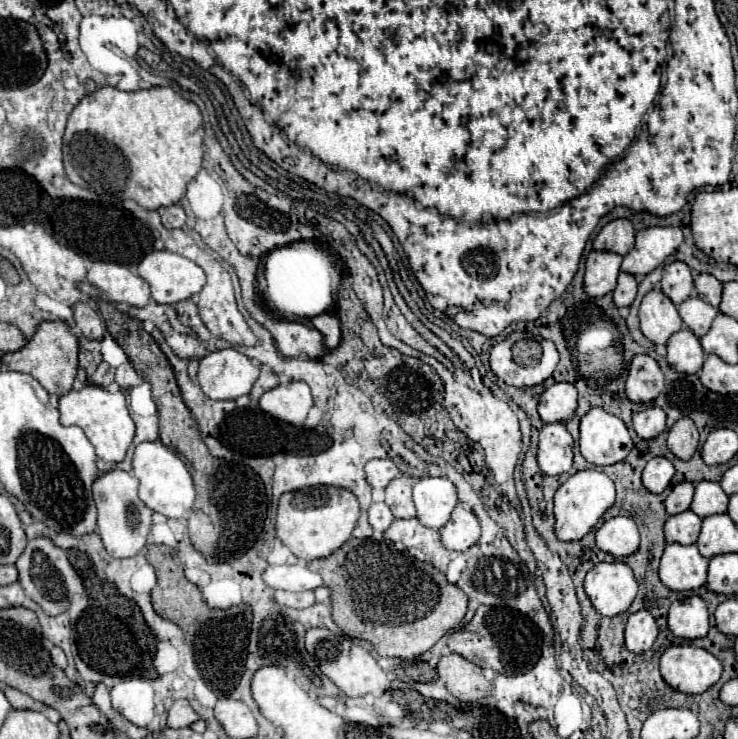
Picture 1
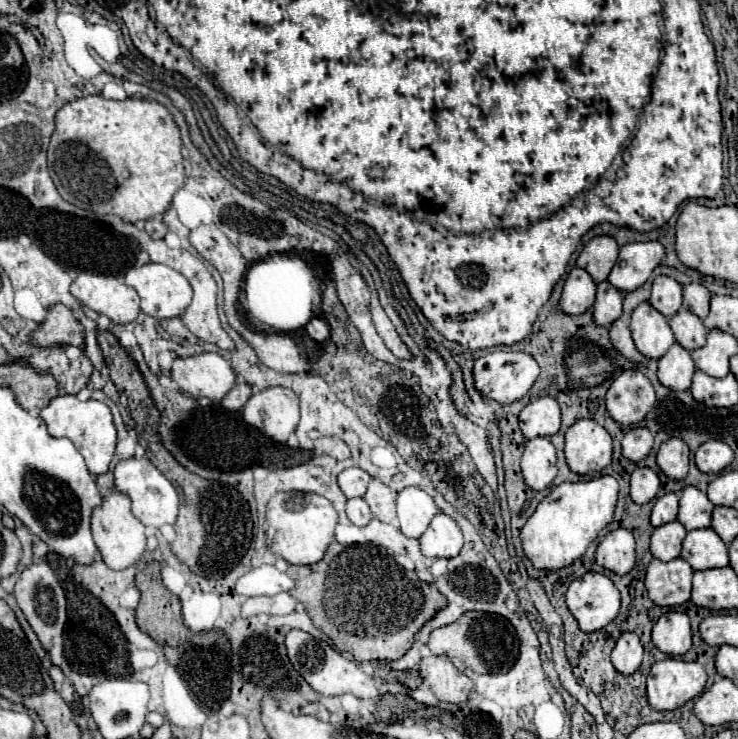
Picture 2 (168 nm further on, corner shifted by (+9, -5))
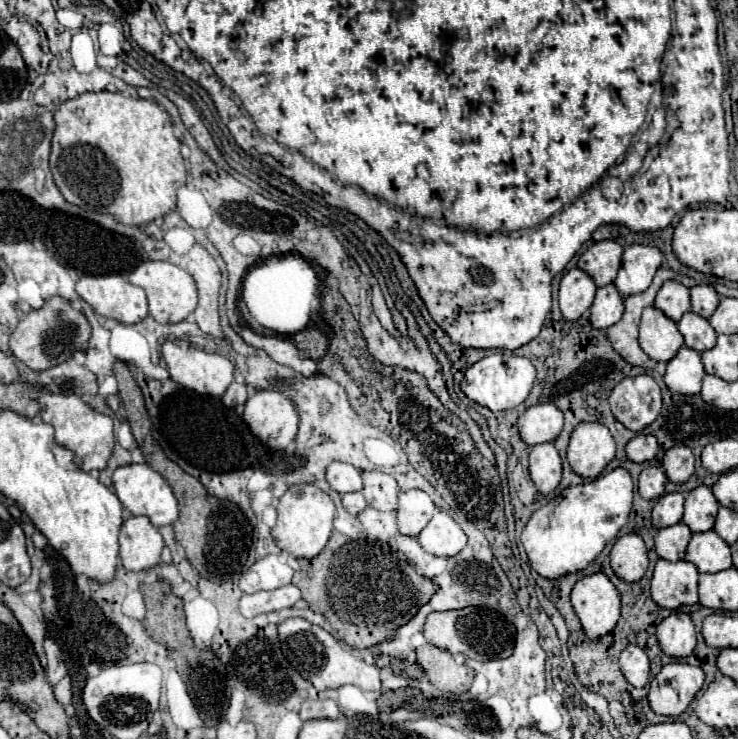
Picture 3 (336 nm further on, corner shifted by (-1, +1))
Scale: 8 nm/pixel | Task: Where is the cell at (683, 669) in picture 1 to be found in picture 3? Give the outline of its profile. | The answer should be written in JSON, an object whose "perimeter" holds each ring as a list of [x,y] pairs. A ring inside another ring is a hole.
{"perimeter":[[[669,663],[651,681],[649,705],[657,715],[679,717],[703,687],[705,673],[701,667],[687,663]]]}

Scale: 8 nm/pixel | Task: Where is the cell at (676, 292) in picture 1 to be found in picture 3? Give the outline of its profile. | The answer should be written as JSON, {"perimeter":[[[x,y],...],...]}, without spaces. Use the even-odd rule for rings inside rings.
{"perimeter":[[[667,281],[655,297],[655,307],[677,323],[683,317],[683,313],[691,309],[689,301],[689,289],[685,285],[681,285],[679,281]]]}

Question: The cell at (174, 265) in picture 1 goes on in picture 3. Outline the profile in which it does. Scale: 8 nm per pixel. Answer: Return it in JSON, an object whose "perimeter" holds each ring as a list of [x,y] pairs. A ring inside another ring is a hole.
{"perimeter":[[[145,261],[129,275],[129,281],[147,293],[149,315],[161,325],[185,321],[197,307],[197,289],[193,277],[169,261]]]}

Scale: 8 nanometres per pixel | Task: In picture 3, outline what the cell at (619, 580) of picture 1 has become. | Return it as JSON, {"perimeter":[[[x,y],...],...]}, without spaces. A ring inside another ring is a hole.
{"perimeter":[[[603,573],[579,579],[571,591],[571,605],[589,639],[611,633],[621,613],[619,593]]]}

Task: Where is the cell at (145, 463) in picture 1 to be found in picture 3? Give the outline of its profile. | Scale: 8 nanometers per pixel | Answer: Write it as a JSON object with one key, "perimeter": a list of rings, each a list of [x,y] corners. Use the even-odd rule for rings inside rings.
{"perimeter":[[[147,463],[125,465],[125,467],[115,469],[115,473],[113,473],[113,487],[115,487],[115,495],[119,497],[119,501],[123,503],[123,507],[125,507],[131,515],[143,515],[143,517],[147,517],[155,527],[171,525],[171,523],[175,523],[177,517],[179,517],[179,507],[177,507],[175,495],[171,493],[171,487],[169,487],[167,481],[163,481],[163,477],[159,477],[159,473],[155,473]]]}

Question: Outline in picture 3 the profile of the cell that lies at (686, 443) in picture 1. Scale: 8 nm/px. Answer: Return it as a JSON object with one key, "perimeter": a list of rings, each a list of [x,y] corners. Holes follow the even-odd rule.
{"perimeter":[[[685,445],[671,447],[663,457],[663,469],[671,483],[687,483],[695,473],[695,457],[693,451]]]}

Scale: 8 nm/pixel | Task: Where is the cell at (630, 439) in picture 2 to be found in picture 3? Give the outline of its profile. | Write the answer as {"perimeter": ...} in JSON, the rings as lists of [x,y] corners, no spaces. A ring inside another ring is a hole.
{"perimeter":[[[639,433],[637,437],[633,437],[627,447],[625,447],[627,459],[631,459],[633,463],[643,463],[643,461],[651,461],[657,453],[657,439],[653,435],[645,435]]]}

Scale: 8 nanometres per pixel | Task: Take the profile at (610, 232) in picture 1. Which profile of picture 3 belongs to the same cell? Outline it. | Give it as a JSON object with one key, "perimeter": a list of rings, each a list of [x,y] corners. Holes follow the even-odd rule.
{"perimeter":[[[599,241],[591,245],[577,261],[577,267],[585,271],[597,287],[605,287],[613,283],[617,271],[621,267],[623,247],[615,241]]]}

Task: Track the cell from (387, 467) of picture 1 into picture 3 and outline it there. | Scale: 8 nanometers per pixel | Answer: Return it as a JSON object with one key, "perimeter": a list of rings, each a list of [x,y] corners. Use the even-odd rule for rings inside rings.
{"perimeter":[[[331,463],[327,467],[325,479],[333,491],[339,495],[351,493],[351,491],[361,491],[363,489],[363,479],[359,477],[359,469],[349,465],[349,463]]]}

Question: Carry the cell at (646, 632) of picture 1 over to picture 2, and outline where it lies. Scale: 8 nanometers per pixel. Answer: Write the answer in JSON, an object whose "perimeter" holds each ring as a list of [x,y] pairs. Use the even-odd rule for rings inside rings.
{"perimeter":[[[625,631],[619,637],[619,641],[615,643],[615,649],[611,653],[611,663],[615,665],[617,671],[629,675],[639,669],[641,657],[643,657],[643,643],[641,643],[639,635]]]}

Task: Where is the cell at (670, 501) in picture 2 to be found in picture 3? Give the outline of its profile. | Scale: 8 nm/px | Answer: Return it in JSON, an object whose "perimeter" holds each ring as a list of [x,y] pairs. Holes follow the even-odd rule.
{"perimeter":[[[667,493],[659,497],[659,501],[653,507],[653,517],[651,523],[655,529],[671,527],[681,521],[683,517],[683,495],[681,493]]]}

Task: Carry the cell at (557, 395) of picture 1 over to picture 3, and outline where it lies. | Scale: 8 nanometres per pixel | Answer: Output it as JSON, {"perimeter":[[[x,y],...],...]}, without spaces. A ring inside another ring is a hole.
{"perimeter":[[[553,405],[529,407],[517,421],[519,435],[527,445],[553,443],[563,429],[563,413]]]}

